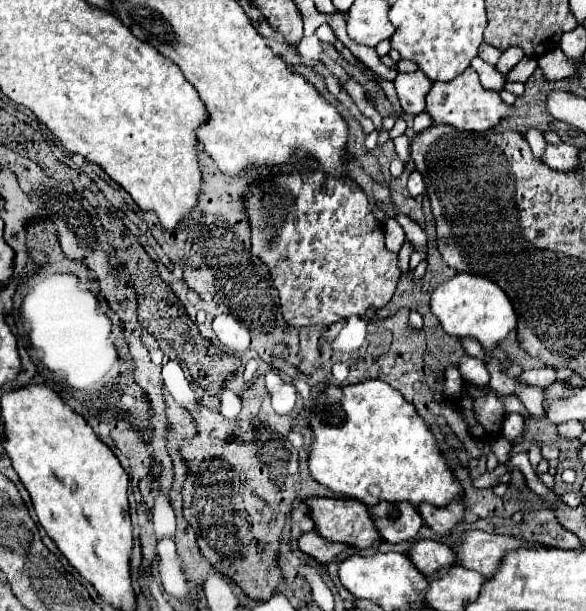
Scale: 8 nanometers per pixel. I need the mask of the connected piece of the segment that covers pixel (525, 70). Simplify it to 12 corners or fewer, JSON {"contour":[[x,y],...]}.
{"contour":[[524,56],[508,74],[508,82],[526,82],[536,58]]}

